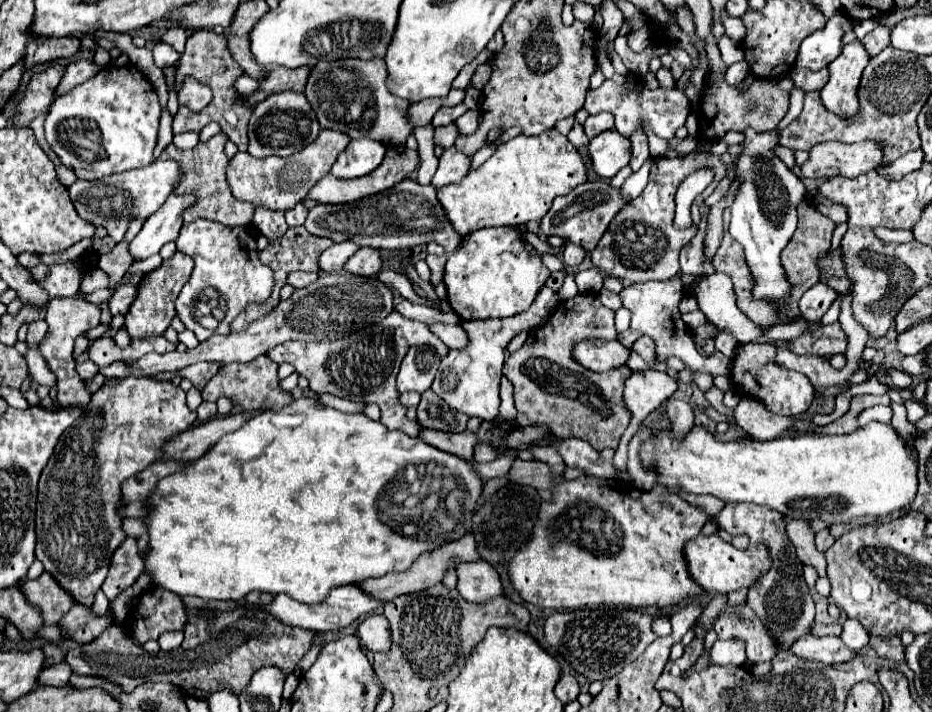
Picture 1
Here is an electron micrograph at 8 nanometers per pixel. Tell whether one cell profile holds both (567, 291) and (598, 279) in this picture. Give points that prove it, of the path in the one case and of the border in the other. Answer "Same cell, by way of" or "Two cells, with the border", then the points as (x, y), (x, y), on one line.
Two cells, with the border (573, 274), (574, 282), (578, 287), (579, 293)

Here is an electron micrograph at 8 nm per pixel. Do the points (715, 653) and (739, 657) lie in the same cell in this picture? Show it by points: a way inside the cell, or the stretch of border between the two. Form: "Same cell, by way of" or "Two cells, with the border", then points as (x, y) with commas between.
Same cell, by way of (727, 653)

